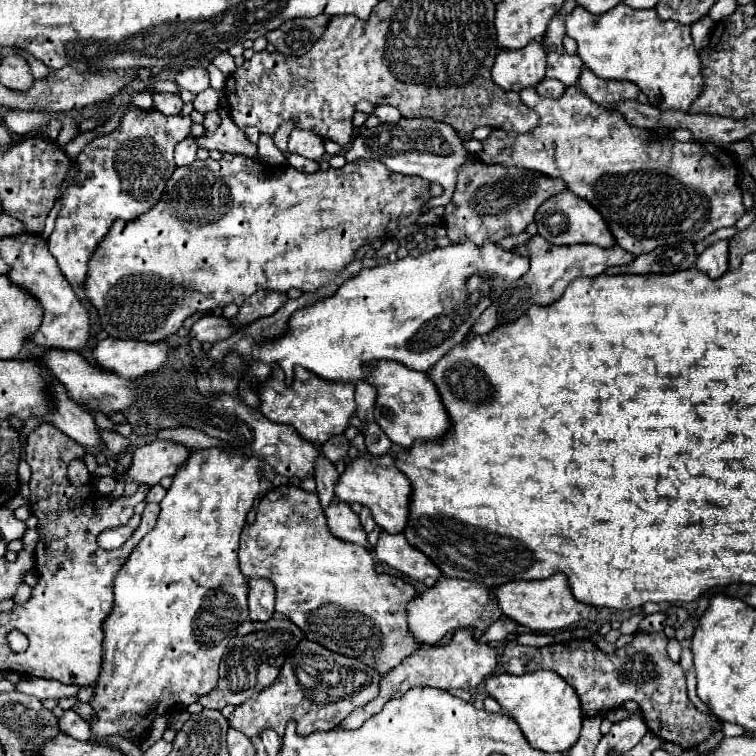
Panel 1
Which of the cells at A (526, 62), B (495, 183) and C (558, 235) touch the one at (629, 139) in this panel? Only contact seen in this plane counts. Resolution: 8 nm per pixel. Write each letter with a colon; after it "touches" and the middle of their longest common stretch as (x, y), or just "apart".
A: touches (526, 87)
B: touches (526, 168)
C: touches (598, 212)

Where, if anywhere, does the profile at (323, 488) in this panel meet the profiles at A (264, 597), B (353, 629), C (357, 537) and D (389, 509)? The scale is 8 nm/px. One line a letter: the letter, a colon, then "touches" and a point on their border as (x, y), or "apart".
A: apart
B: touches (318, 501)
C: touches (330, 502)
D: touches (335, 485)

